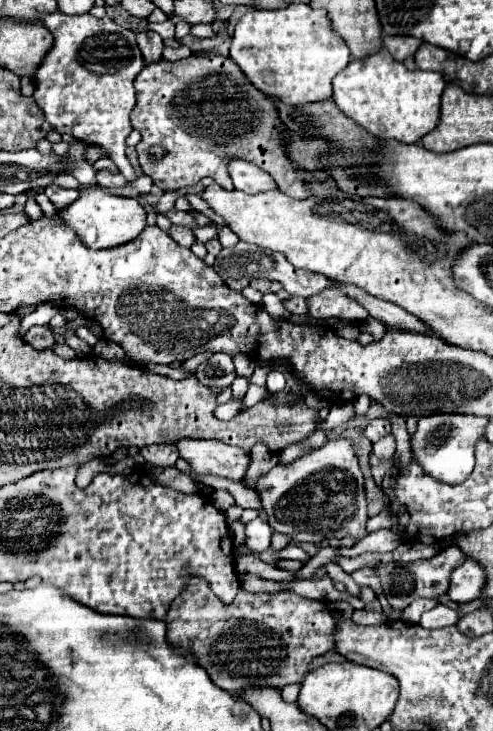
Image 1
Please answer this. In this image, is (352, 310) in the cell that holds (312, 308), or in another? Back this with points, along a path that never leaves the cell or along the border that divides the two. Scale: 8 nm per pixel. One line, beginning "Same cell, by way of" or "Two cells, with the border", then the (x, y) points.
Same cell, by way of (317, 304), (340, 303), (345, 310)

